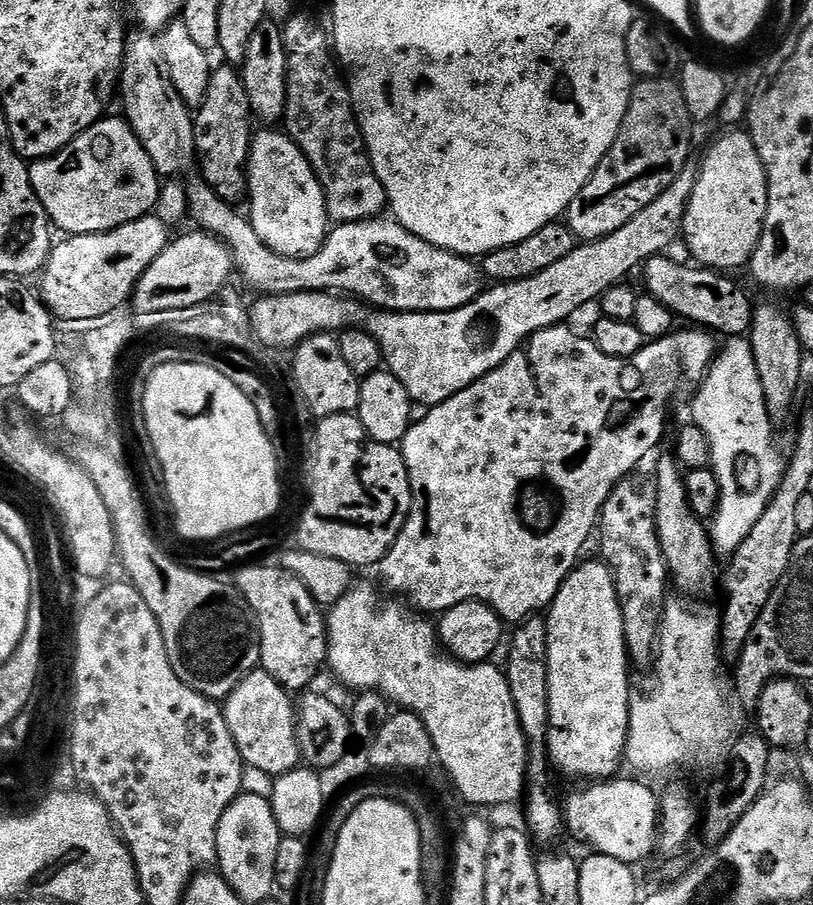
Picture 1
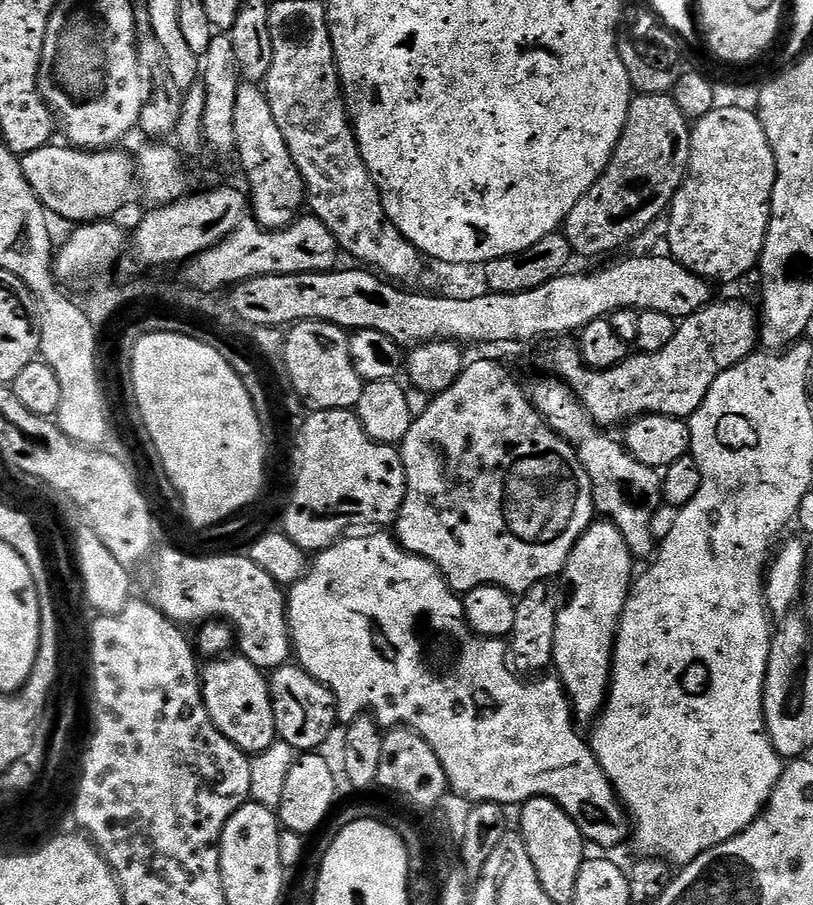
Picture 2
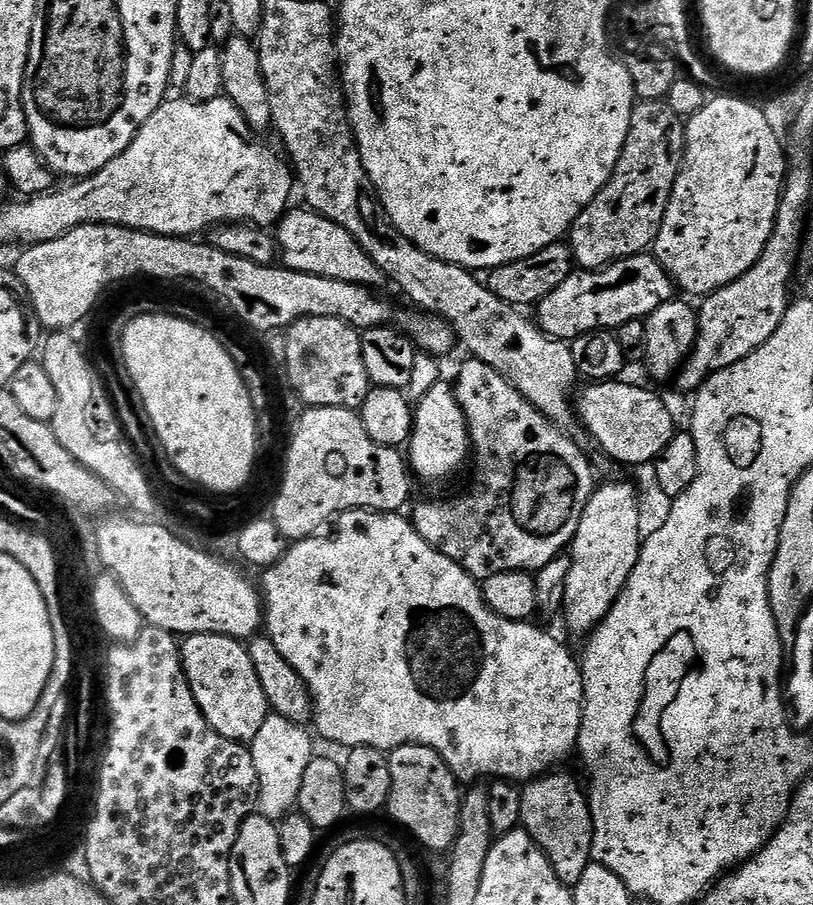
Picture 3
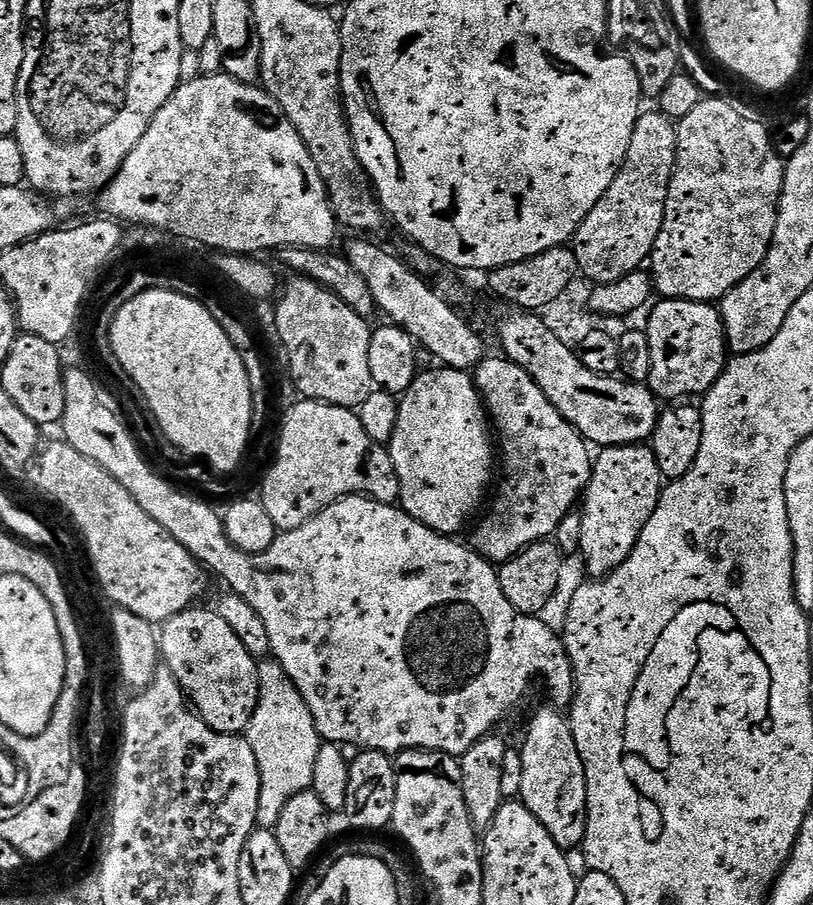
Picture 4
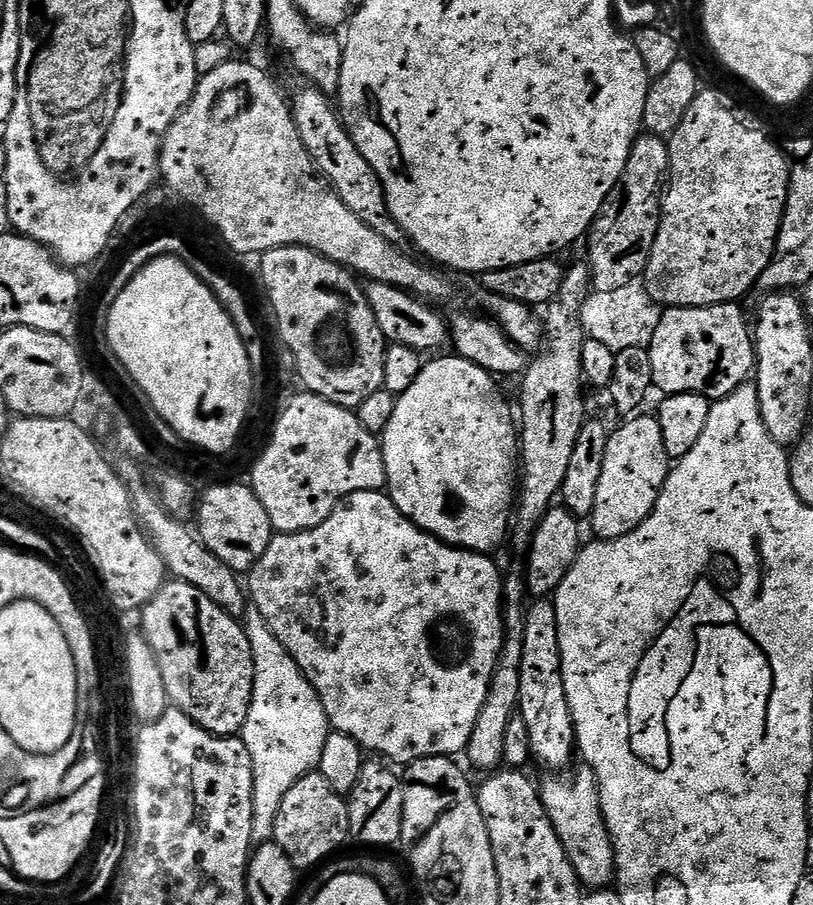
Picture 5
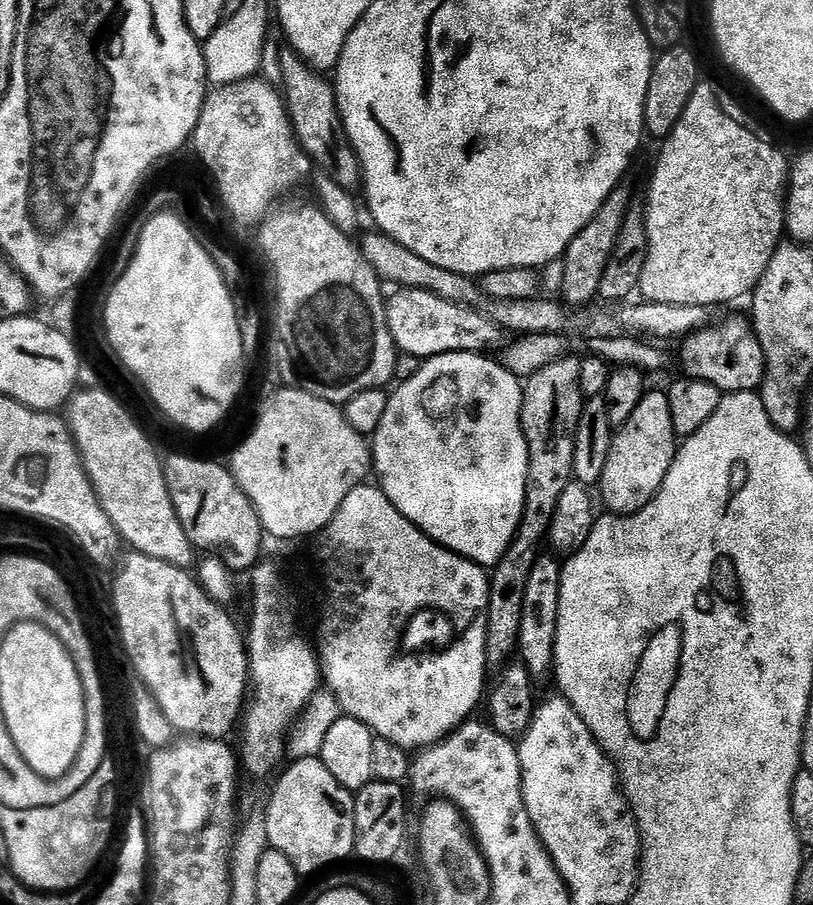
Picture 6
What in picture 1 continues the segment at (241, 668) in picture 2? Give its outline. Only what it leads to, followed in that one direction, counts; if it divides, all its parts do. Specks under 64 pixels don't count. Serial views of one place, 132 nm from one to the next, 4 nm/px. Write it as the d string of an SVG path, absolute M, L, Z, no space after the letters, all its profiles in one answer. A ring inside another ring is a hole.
M257 670L250 673L223 701L224 721L238 746L245 765L257 768L273 778L286 774L301 763L296 737L297 709L292 708L293 697L270 675Z

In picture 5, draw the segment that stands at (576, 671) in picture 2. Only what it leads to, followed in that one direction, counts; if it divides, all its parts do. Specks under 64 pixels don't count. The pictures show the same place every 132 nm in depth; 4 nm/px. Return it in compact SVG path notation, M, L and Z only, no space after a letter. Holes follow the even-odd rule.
M636 414L623 421L620 429L608 437L606 462L602 462L602 478L598 478L598 499L590 517L592 536L597 540L617 540L642 526L654 510L660 497L662 486L670 471L670 457L666 454L666 442L662 438L662 426L655 415Z

